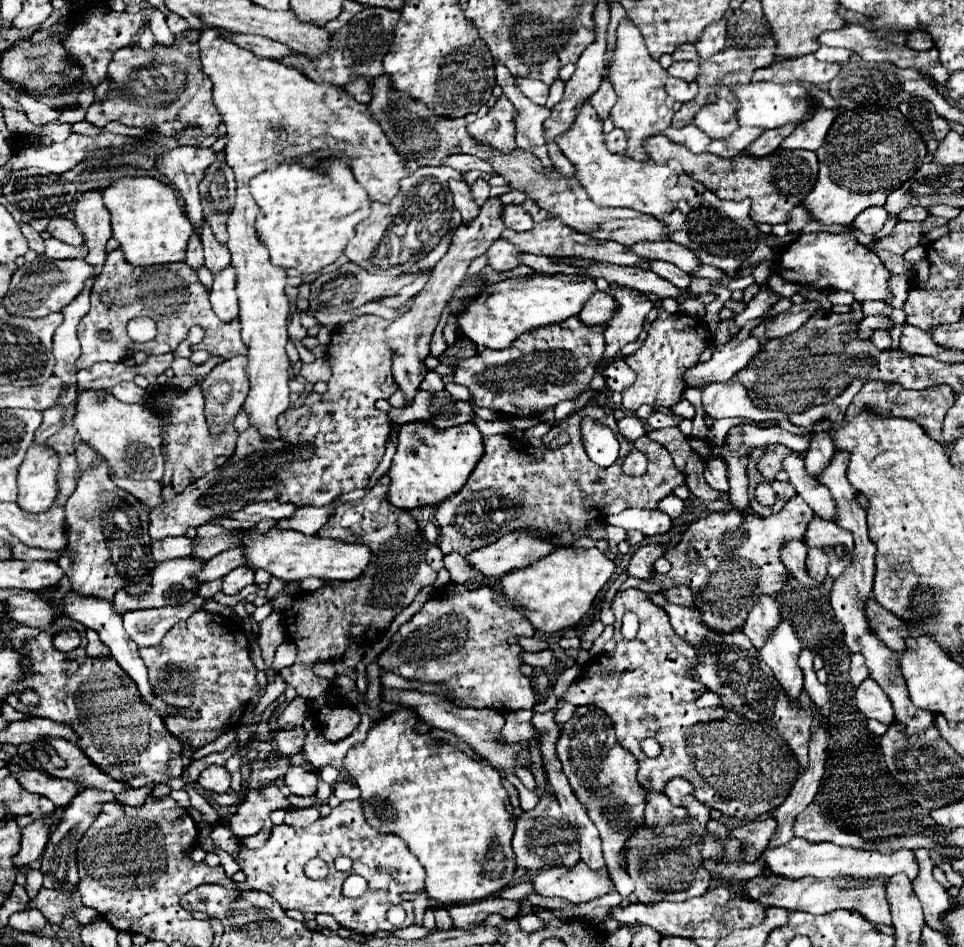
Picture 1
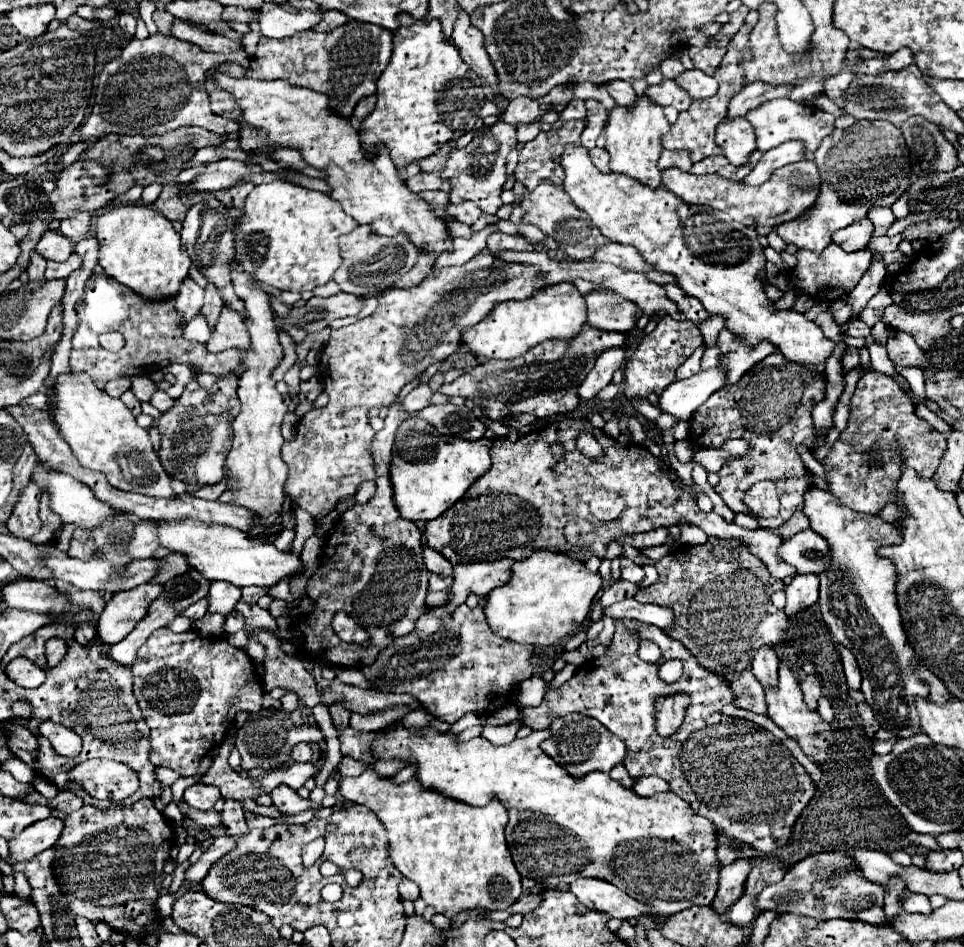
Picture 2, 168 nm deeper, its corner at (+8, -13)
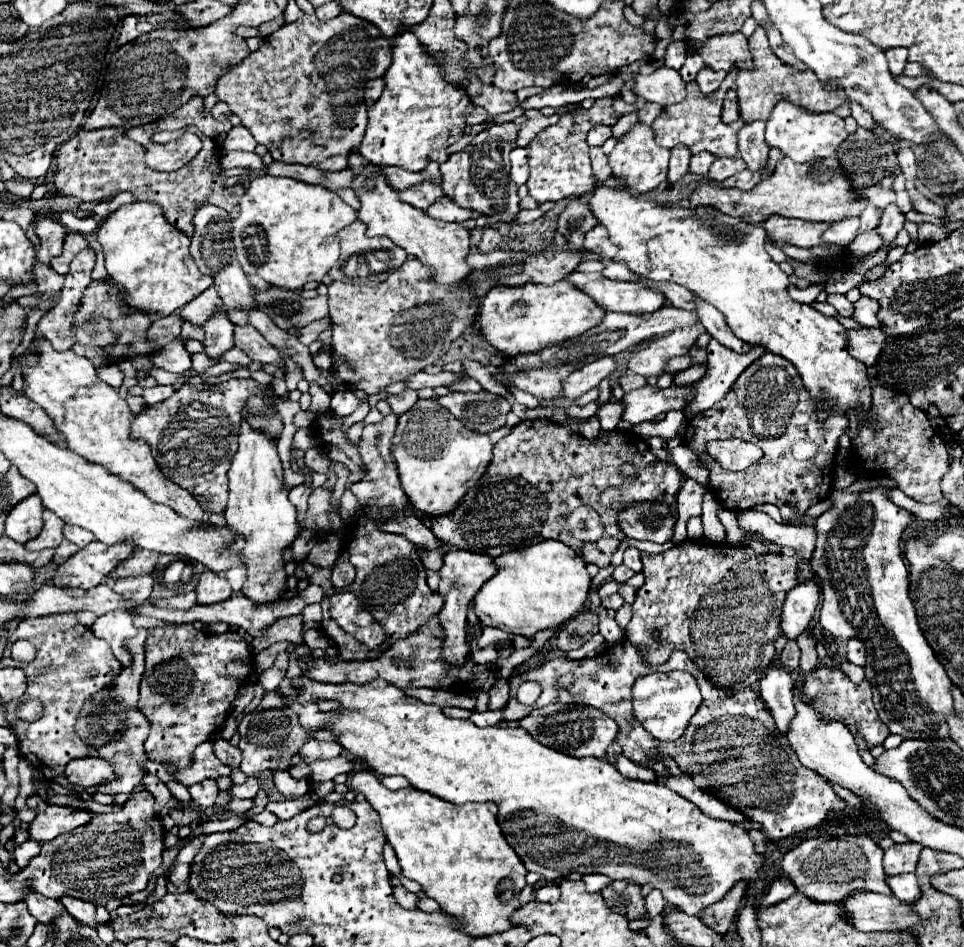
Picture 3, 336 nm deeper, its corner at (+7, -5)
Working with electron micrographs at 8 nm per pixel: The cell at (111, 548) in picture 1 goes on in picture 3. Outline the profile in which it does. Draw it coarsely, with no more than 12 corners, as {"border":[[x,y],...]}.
{"border":[[64,526],[66,540],[84,548],[92,540],[90,532]]}

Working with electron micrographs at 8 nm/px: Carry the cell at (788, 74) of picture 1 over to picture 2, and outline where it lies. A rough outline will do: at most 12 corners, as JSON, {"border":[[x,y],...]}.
{"border":[[747,84],[729,102],[727,116],[741,118],[793,88]]}

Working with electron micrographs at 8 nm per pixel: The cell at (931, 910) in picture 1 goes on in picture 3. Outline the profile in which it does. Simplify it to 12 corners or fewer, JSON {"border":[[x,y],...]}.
{"border":[[916,874],[886,878],[892,894],[908,904],[920,900]]}

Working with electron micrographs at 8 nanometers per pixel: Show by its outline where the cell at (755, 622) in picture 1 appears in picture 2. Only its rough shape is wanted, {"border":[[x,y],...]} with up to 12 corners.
{"border":[[775,650],[755,652],[751,670],[763,688],[777,688]]}

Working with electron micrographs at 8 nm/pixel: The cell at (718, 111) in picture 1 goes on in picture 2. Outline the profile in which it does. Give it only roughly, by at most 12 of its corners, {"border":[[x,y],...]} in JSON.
{"border":[[725,118],[717,144],[733,166],[747,164],[757,150],[745,118]]}

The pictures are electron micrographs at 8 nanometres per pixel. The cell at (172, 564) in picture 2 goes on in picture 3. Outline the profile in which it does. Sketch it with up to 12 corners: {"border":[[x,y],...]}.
{"border":[[134,552],[110,578],[152,574],[158,552]]}

